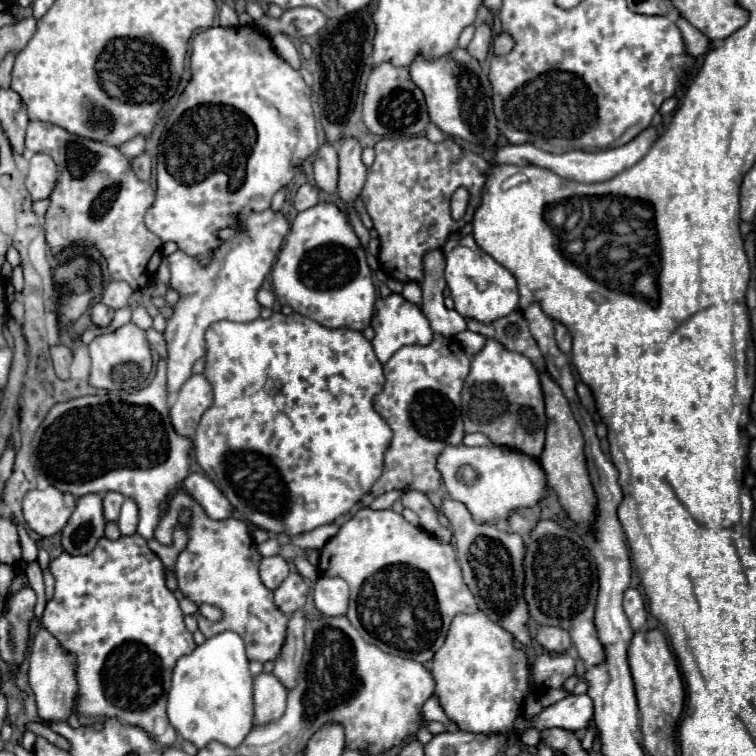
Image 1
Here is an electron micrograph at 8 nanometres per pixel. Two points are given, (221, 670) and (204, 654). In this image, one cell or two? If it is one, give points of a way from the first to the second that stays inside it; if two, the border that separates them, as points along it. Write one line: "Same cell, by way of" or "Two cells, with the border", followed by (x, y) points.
Same cell, by way of (215, 661)

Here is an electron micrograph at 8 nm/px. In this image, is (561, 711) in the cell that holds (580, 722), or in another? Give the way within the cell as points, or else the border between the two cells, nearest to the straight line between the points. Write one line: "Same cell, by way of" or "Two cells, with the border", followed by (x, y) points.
Same cell, by way of (571, 718)

